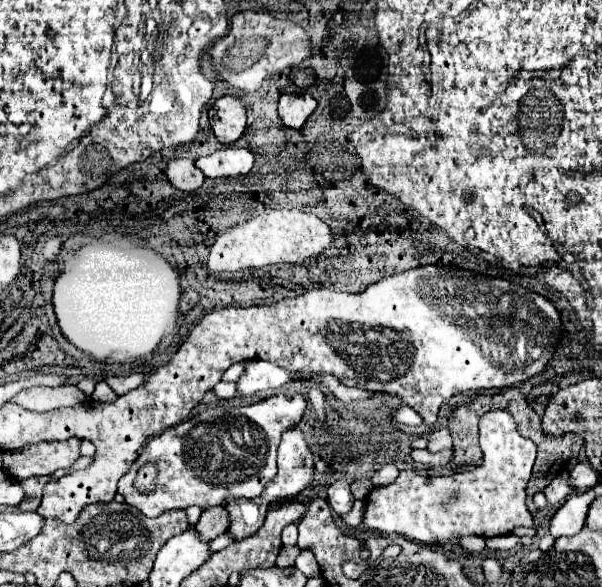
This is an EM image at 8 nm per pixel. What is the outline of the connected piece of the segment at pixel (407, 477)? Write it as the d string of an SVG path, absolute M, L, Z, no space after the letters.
M490 411L480 417L480 437L482 437L482 453L484 463L476 469L456 471L446 477L420 477L416 471L402 471L398 479L386 487L374 487L366 499L364 527L380 533L398 533L422 545L442 545L456 547L458 537L462 535L480 535L480 537L496 537L508 535L514 527L532 527L532 515L526 509L526 483L532 473L532 465L536 459L536 445L526 441L516 431L514 419L506 411Z

